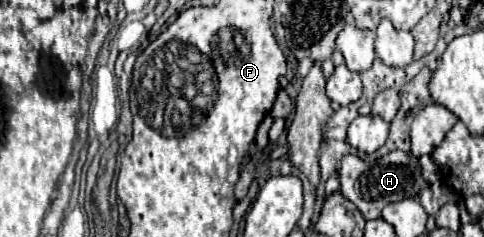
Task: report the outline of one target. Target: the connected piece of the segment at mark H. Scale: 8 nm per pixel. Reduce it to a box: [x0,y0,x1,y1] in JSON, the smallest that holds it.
[339,150,427,220]

